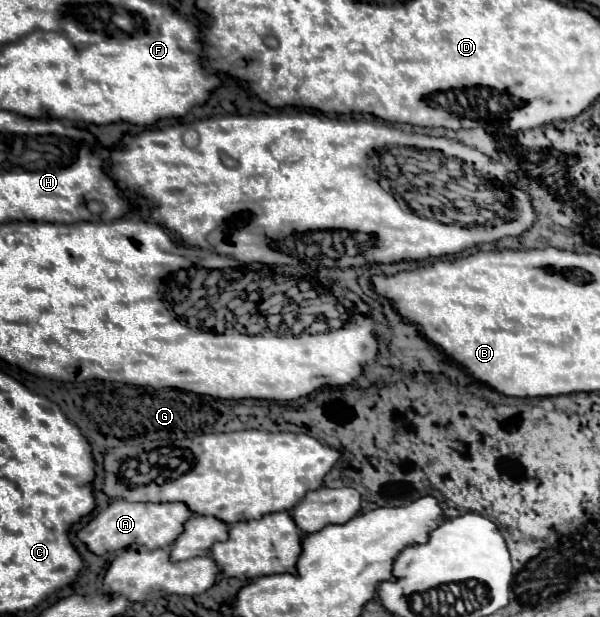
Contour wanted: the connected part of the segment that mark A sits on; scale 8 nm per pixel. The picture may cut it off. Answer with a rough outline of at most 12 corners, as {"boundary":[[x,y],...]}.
{"boundary":[[112,500],[76,536],[96,556],[168,548],[182,502]]}

